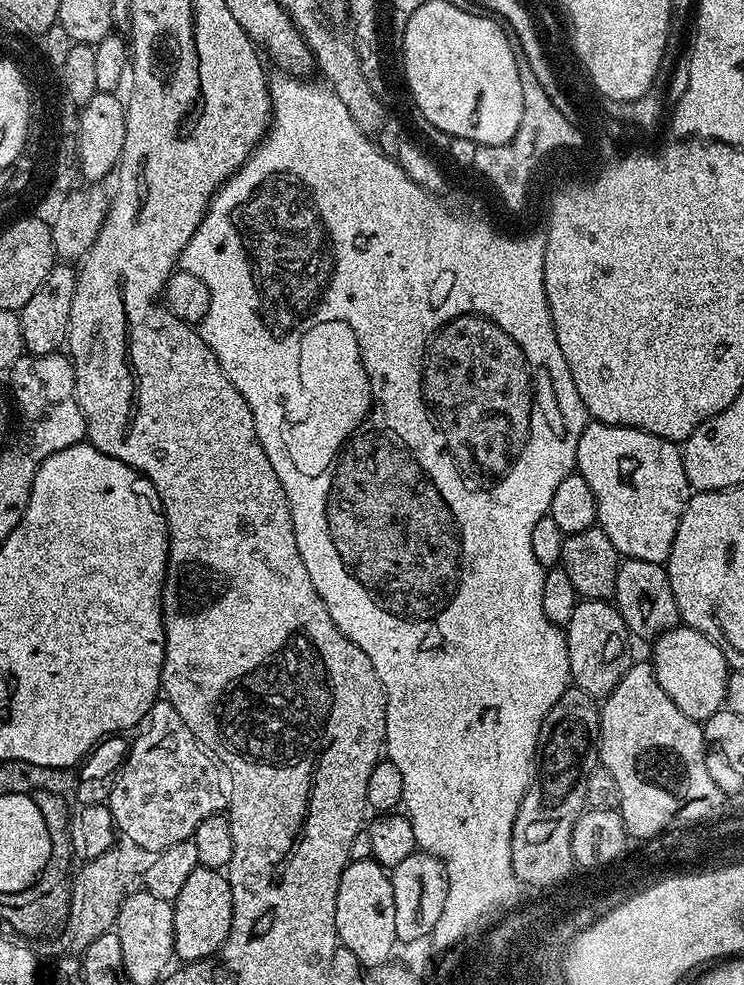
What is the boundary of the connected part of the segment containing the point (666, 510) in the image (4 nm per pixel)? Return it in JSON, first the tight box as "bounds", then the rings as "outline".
{"bounds":[575,422,690,564],"outline":[[[590,422],[582,430],[582,438],[578,438],[575,471],[594,490],[596,524],[614,542],[614,550],[629,560],[664,564],[674,546],[674,534],[678,534],[678,522],[690,495],[681,449],[671,440],[637,428]]]}

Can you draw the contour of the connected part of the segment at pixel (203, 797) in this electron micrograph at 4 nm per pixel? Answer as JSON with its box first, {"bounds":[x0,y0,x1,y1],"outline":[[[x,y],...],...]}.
{"bounds":[106,698,229,854],"outline":[[[160,698],[154,706],[150,706],[139,722],[136,734],[136,737],[131,737],[123,766],[107,789],[106,803],[112,811],[112,822],[119,835],[121,832],[130,843],[137,844],[147,854],[155,854],[192,839],[194,830],[198,830],[198,822],[221,815],[228,807],[229,785],[216,757],[197,742],[194,734],[190,734],[190,726],[182,722],[178,710],[174,710],[169,700]]]}

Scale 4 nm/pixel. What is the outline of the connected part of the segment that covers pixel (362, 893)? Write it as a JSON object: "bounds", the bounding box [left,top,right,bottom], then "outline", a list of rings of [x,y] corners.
{"bounds":[334,859,398,969],"outline":[[[373,859],[351,861],[338,882],[334,922],[337,941],[352,951],[365,969],[387,965],[393,959],[392,947],[398,944],[394,930],[394,886],[389,869]]]}

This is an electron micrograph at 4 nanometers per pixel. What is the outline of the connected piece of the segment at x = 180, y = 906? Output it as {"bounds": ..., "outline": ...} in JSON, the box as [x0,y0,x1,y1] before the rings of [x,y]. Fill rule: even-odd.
{"bounds":[173,868,232,962],"outline":[[[196,868],[190,878],[178,890],[178,898],[173,903],[175,959],[180,962],[205,960],[226,942],[232,921],[232,895],[228,877],[223,871],[214,868]]]}

